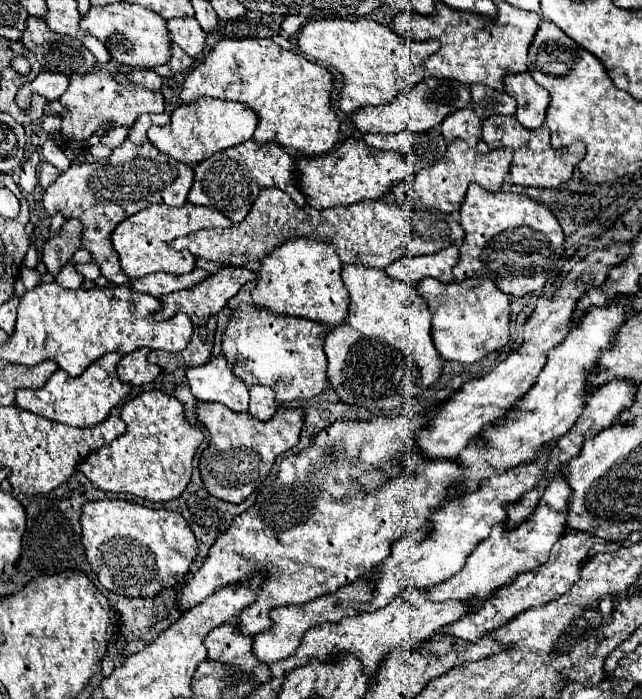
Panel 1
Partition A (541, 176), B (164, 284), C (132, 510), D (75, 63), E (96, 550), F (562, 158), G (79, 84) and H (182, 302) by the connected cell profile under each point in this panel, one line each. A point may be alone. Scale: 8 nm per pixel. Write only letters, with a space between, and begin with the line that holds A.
A F
B
C E
D
G
H

